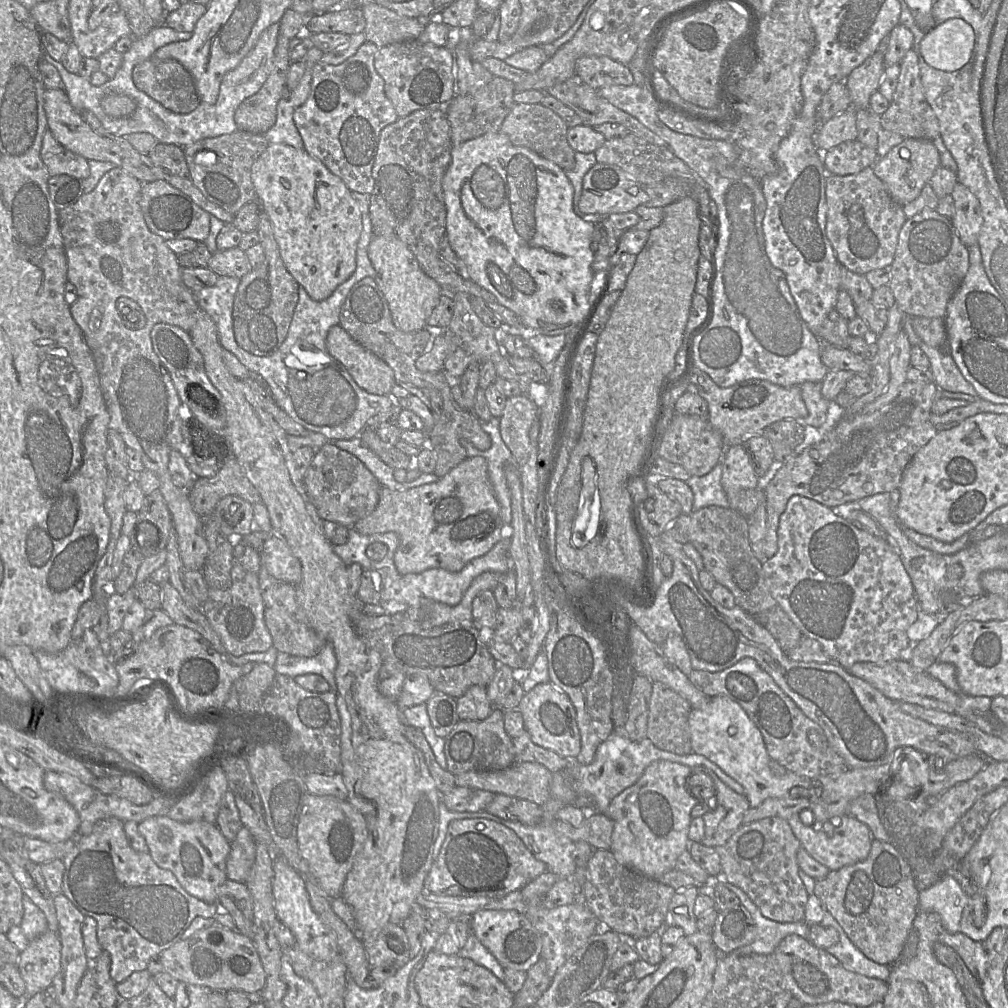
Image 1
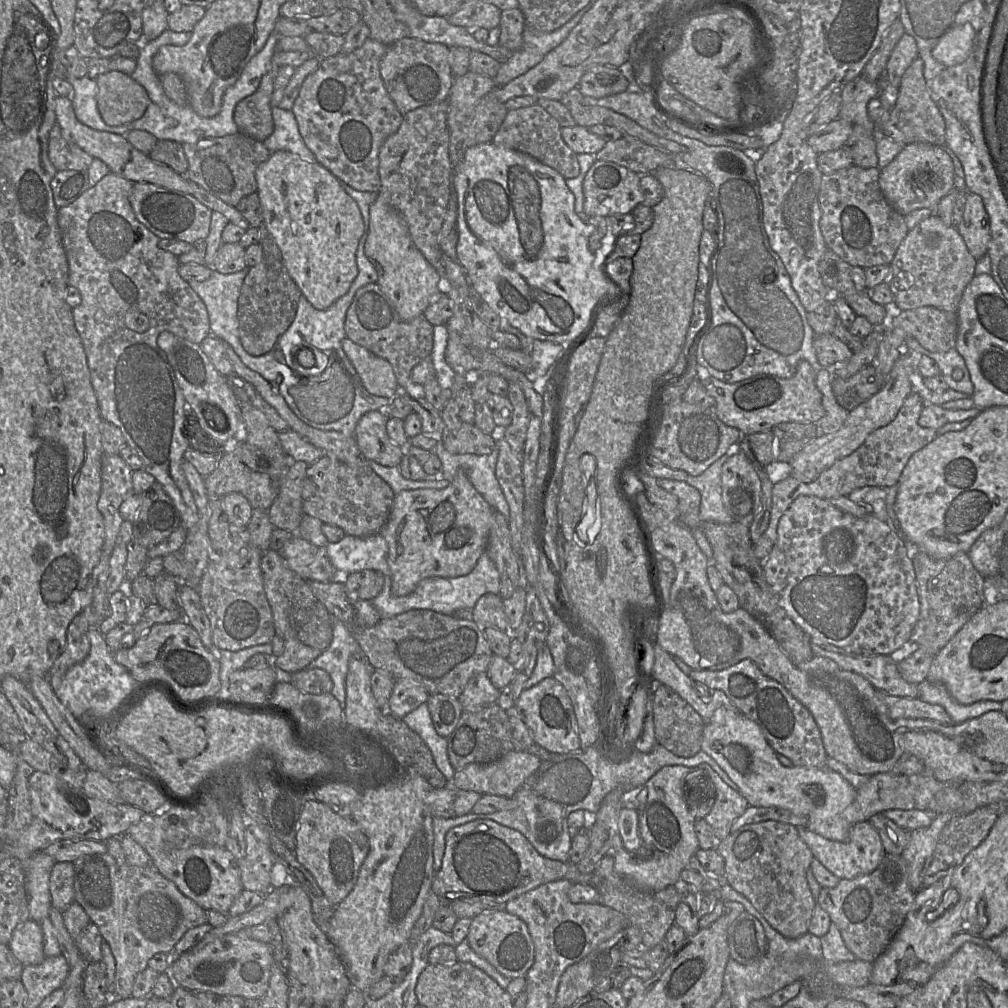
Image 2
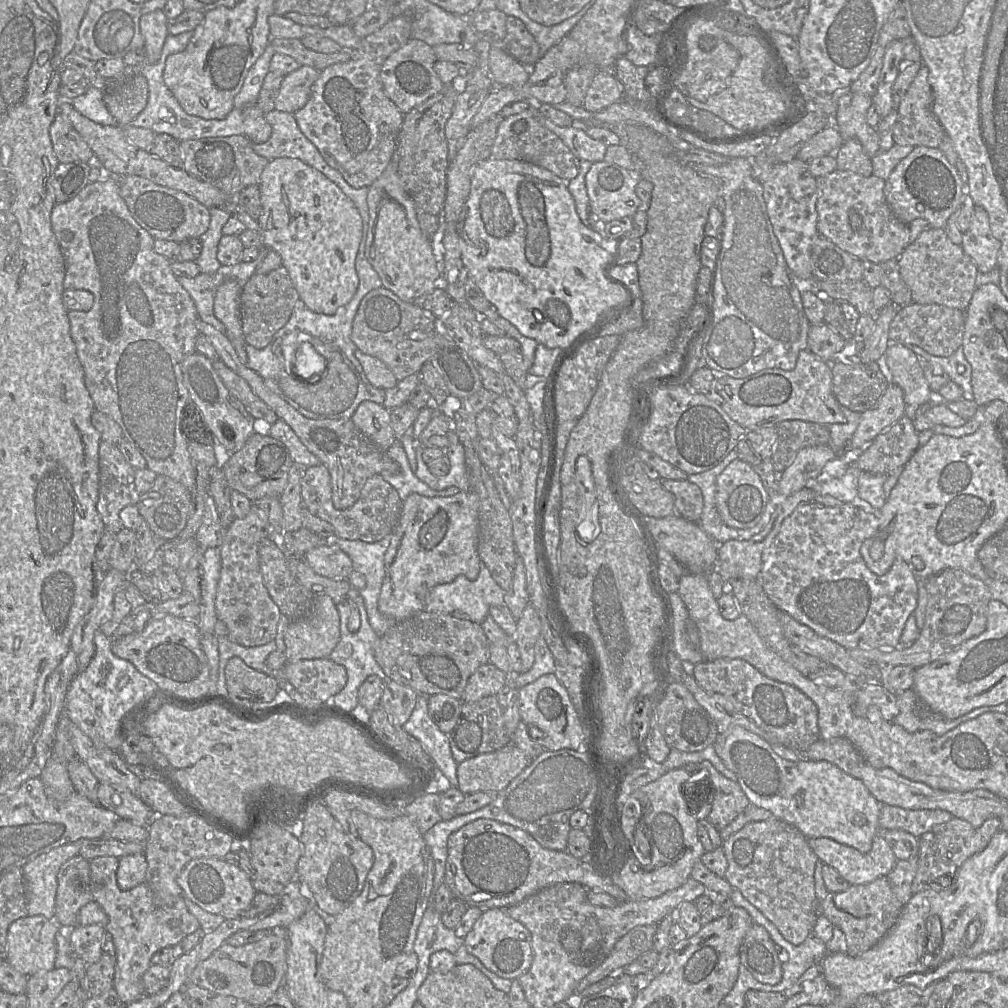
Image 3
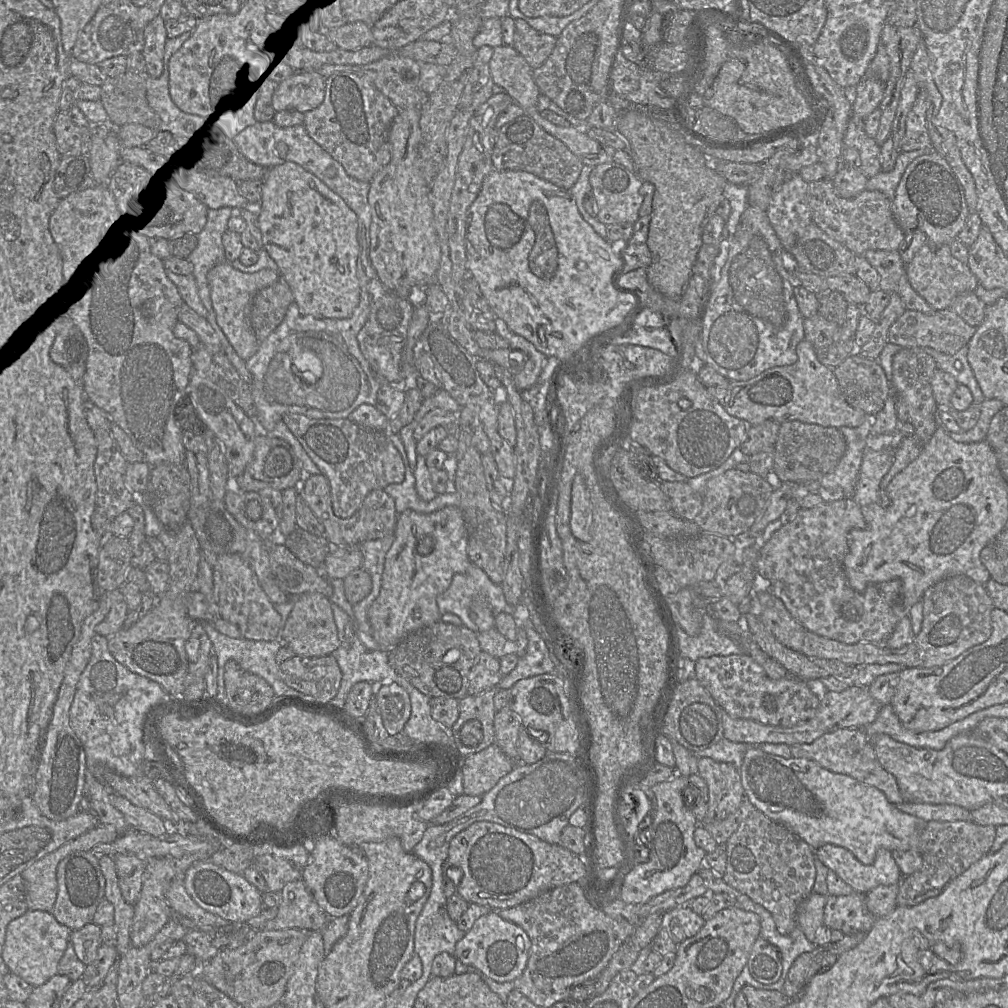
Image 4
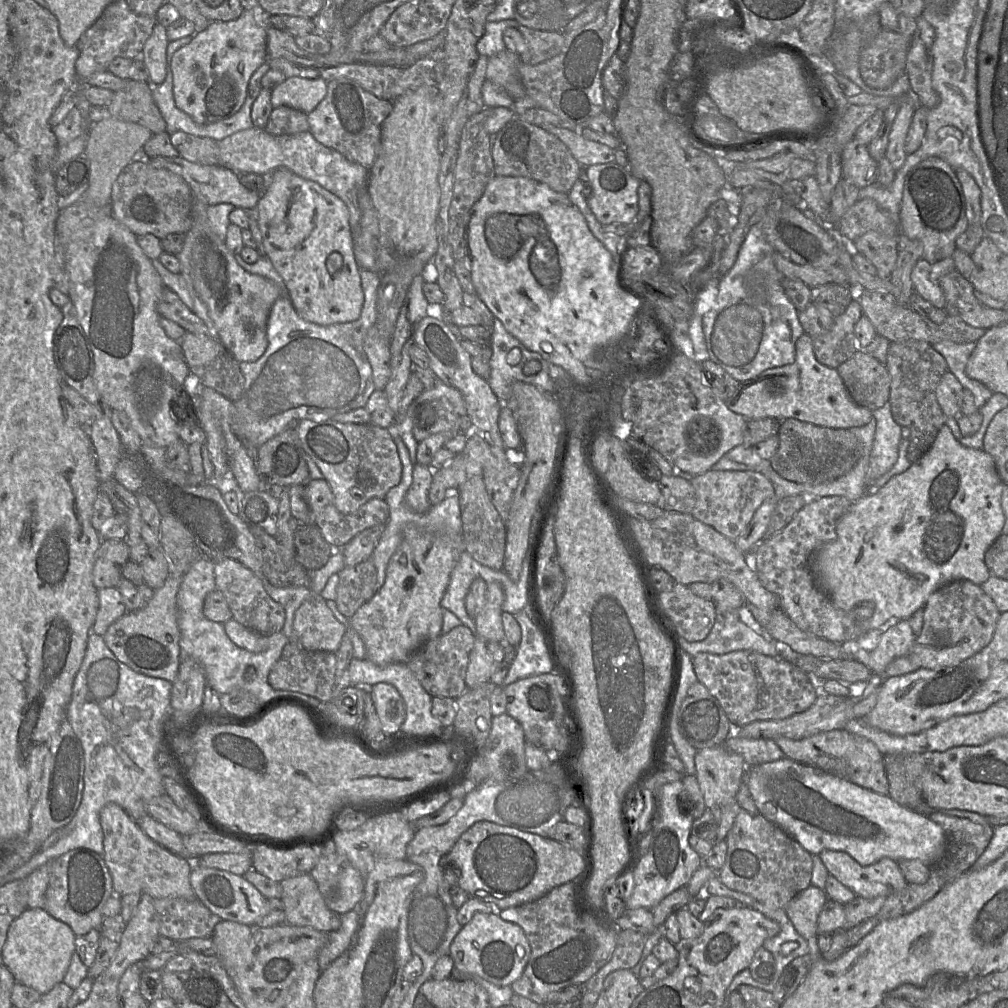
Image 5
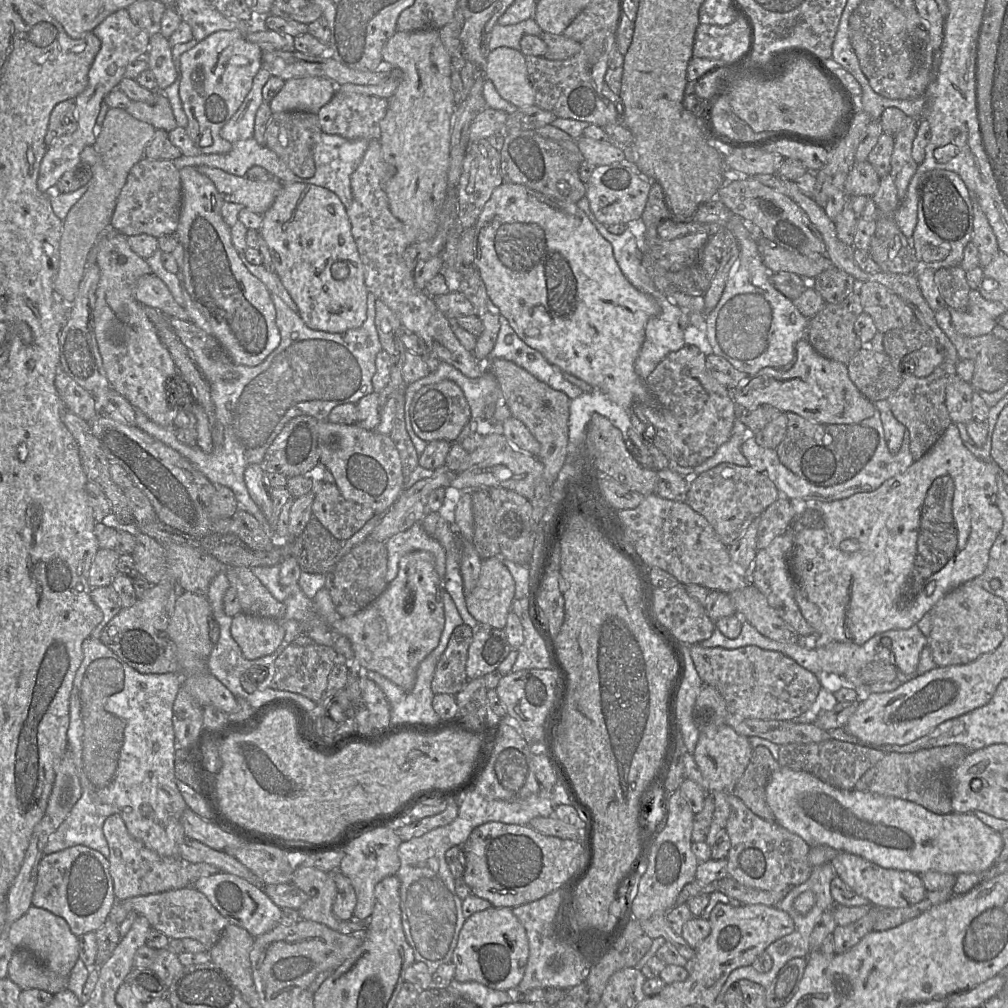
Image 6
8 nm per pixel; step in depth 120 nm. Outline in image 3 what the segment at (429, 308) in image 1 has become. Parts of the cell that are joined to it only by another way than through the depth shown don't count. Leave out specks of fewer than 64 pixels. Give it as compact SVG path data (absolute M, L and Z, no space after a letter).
M393 159L369 187L367 204L369 228L365 255L380 277L382 287L409 303L420 302L436 287L443 287L440 266L435 259L431 239L420 229L414 202L400 184L398 165Z

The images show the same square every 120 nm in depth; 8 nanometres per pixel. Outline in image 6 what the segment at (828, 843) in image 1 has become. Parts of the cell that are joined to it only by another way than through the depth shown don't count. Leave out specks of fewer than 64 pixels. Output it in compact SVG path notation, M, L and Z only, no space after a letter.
M839 852L830 863L837 876L856 894L868 899L874 907L909 907L922 901L927 893L919 875L910 871L886 869L849 852Z

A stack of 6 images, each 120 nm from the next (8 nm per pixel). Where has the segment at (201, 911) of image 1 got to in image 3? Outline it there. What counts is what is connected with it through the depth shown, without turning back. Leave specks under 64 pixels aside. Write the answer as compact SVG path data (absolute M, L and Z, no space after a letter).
M111 856L97 857L90 863L90 888L93 901L107 914L105 931L113 938L116 966L113 987L124 1005L146 995L143 975L149 969L152 956L162 948L173 947L189 934L200 929L200 923L192 915L184 898L168 908L159 908L153 900L153 893L146 882L131 890L121 890L117 884L119 859Z

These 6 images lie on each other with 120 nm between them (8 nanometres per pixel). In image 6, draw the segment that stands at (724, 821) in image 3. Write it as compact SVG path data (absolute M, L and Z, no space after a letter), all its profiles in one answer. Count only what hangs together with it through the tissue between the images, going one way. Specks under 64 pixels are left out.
M726 724L715 731L700 732L693 756L707 782L707 792L731 792L749 764L752 752L748 737L739 735Z

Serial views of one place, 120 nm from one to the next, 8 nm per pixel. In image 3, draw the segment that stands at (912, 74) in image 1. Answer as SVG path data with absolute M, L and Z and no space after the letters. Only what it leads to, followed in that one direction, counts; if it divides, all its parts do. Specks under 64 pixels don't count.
M922 64L897 109L893 140L898 145L940 145L945 131L933 113L933 96L928 68Z

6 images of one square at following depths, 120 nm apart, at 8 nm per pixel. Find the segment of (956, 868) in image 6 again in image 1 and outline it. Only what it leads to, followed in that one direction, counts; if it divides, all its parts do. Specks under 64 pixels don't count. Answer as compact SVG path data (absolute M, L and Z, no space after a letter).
M727 696L710 697L703 708L692 709L688 717L688 727L692 751L708 758L741 784L751 808L759 806L767 798L790 798L793 787L808 789L813 786L813 781L808 777L791 771L784 775L775 775L771 771L771 758L760 730L743 708Z

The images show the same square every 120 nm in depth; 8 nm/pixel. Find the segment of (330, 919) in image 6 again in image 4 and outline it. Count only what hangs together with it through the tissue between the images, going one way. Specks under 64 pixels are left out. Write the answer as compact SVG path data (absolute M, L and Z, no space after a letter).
M299 879L287 883L281 890L277 916L253 931L289 928L322 931L331 918L315 901L303 880Z

